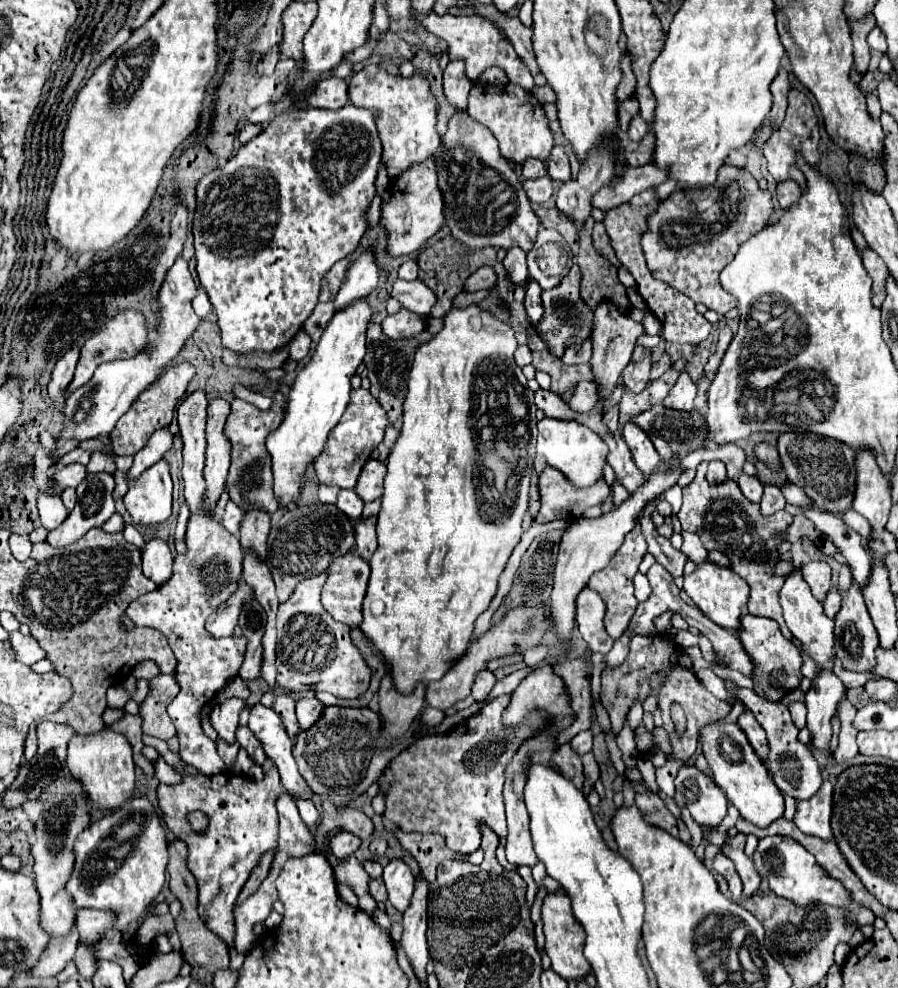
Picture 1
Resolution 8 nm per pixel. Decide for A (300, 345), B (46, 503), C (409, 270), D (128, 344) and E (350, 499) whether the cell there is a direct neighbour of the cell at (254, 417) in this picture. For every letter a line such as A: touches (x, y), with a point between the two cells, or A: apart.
A: apart
B: apart
C: apart
D: apart
E: apart

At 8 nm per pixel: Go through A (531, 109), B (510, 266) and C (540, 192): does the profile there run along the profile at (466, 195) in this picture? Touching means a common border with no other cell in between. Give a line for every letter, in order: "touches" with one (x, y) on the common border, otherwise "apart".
A: touches (492, 135)
B: touches (520, 248)
C: touches (525, 192)

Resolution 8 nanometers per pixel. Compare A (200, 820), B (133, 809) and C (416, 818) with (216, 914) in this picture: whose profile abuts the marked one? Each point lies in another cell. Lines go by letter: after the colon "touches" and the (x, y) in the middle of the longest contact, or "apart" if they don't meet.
A: touches (191, 825)
B: touches (163, 822)
C: apart

